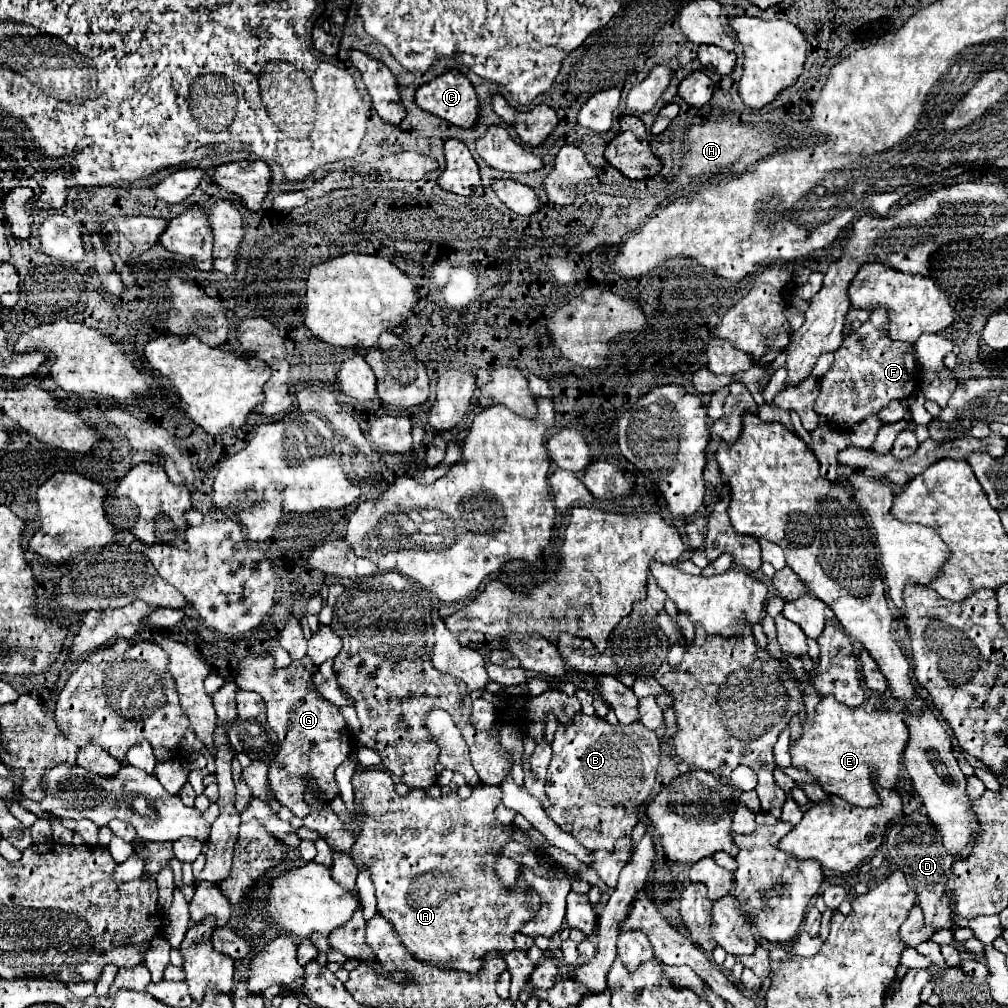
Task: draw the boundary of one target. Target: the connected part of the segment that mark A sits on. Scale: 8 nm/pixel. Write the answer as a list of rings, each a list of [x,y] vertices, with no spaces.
[[[375,768],[355,772],[353,786],[357,808],[355,822],[351,822],[351,814],[339,796],[331,802],[331,808],[351,830],[361,826],[361,834],[351,848],[351,856],[359,868],[367,866],[371,870],[371,878],[377,890],[377,908],[393,924],[409,954],[429,964],[449,966],[475,974],[483,966],[483,958],[489,952],[515,950],[515,934],[525,922],[529,922],[529,918],[537,916],[541,898],[529,892],[529,886],[525,886],[521,878],[511,888],[507,888],[495,874],[497,856],[501,856],[503,846],[513,840],[513,824],[505,826],[497,822],[493,814],[501,804],[501,788],[481,784],[467,800],[459,800],[457,792],[431,798],[417,788],[400,796],[395,791],[389,772]]]

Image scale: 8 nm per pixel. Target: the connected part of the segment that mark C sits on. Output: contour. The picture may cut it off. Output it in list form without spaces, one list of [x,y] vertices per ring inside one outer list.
[[[449,70],[429,84],[417,88],[415,100],[423,110],[447,120],[449,124],[461,128],[477,126],[479,100],[467,76],[463,76],[459,70]]]

